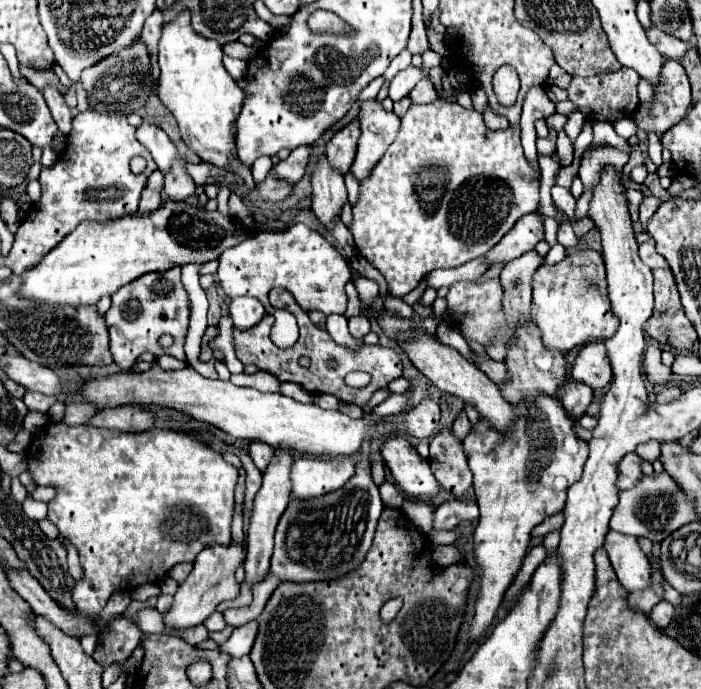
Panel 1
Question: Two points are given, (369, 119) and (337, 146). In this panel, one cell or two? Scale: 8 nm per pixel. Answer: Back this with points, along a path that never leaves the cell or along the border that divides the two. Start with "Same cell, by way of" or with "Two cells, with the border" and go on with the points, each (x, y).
Two cells, with the border (351, 170), (352, 163), (355, 159), (355, 154), (357, 153), (357, 144), (361, 135), (360, 120), (358, 118)

